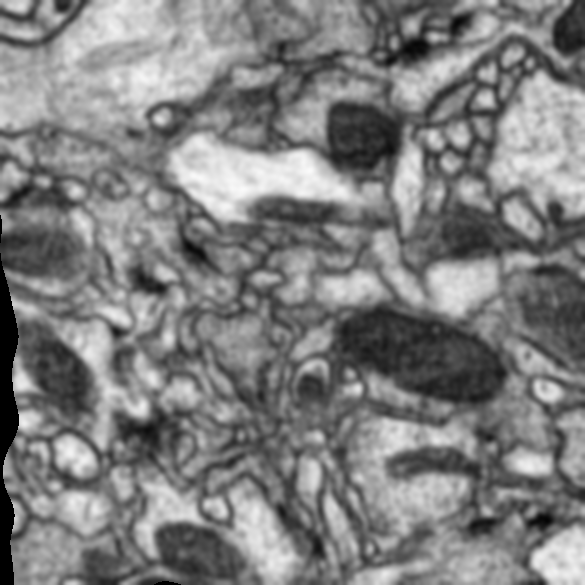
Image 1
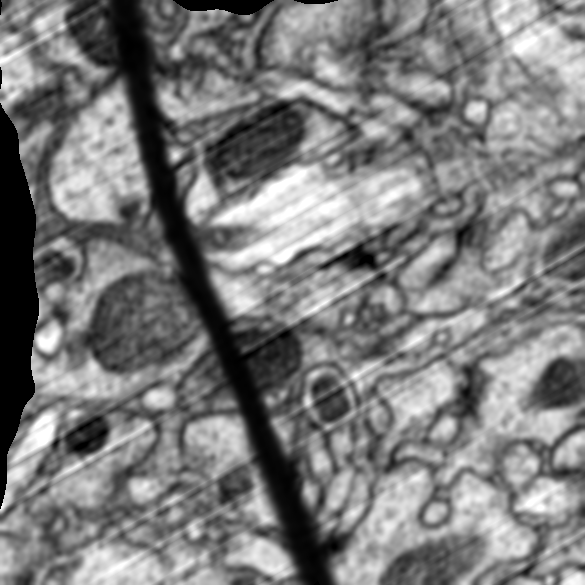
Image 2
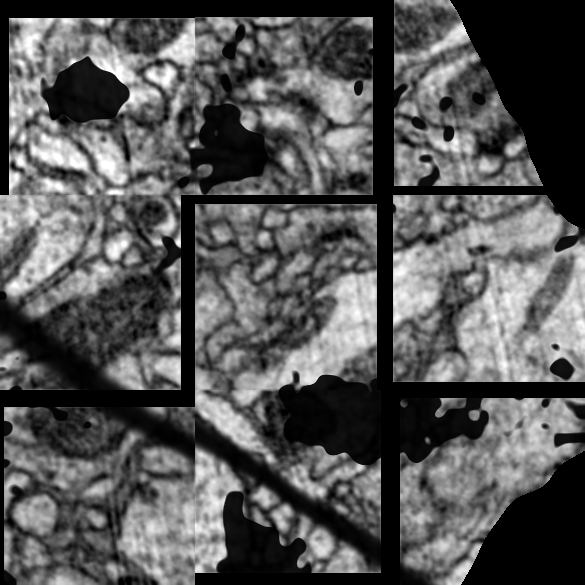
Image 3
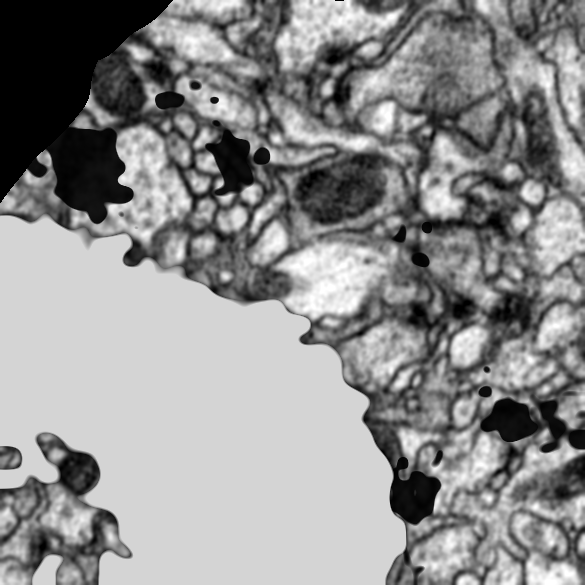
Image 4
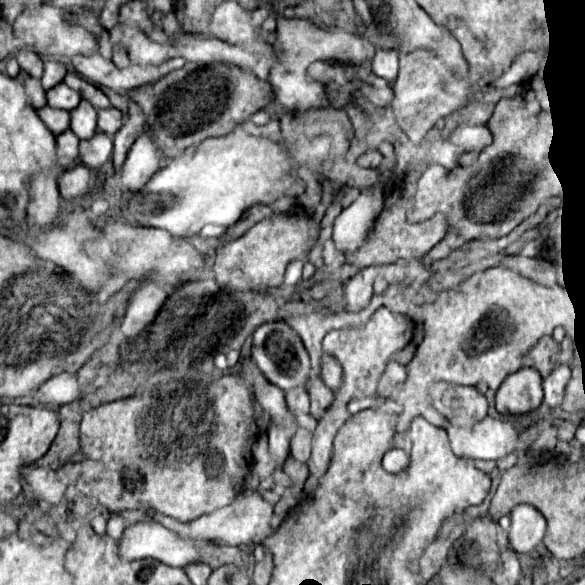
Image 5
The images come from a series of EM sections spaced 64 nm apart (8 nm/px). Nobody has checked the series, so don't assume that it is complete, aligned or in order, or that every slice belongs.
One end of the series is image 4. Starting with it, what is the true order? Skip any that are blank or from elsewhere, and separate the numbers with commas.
4, 5, 2, 1, 3

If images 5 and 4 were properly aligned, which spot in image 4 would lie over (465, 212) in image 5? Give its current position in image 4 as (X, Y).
(583, 351)

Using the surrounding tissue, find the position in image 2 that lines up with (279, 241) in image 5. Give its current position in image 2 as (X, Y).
(334, 286)

